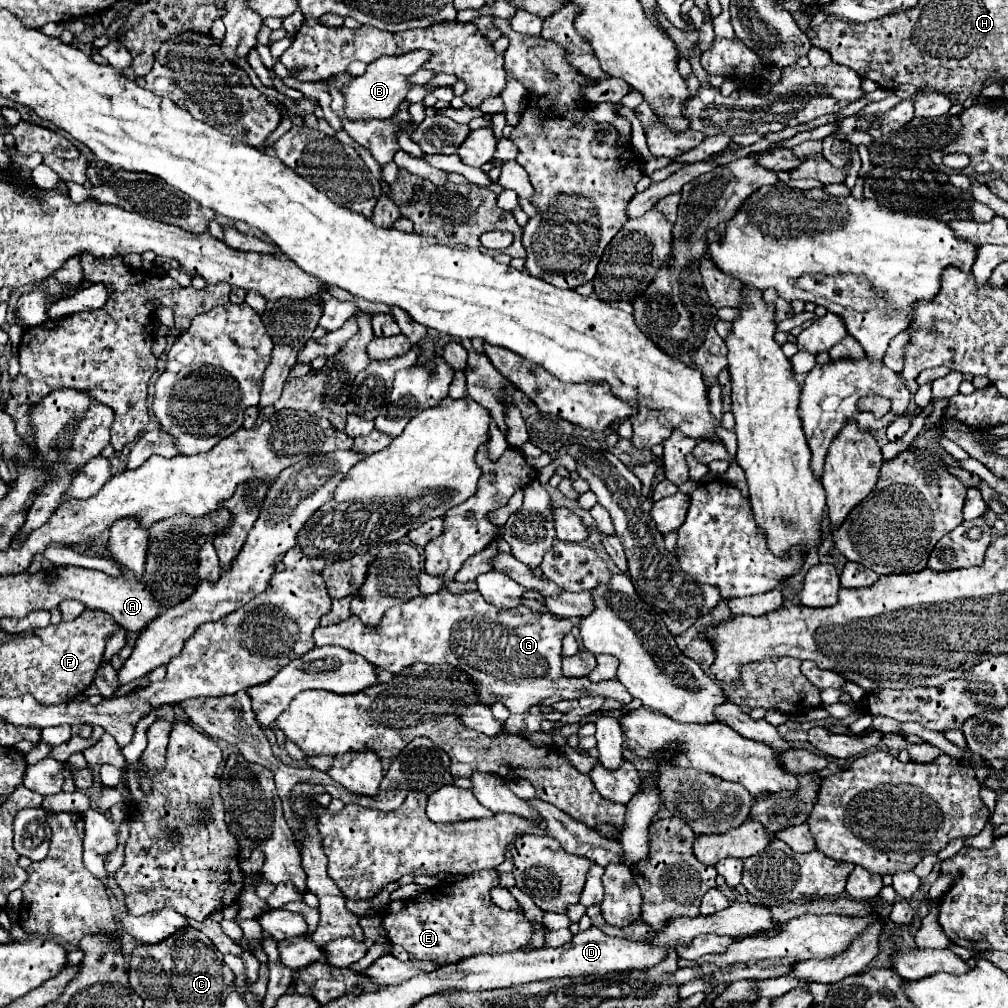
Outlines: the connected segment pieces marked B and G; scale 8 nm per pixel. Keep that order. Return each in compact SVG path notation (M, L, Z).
M416 50L408 52L404 56L382 56L380 60L374 60L368 64L366 72L358 78L352 78L340 94L344 96L344 116L348 120L386 120L396 114L398 106L402 104L406 92L410 90L410 84L406 82L410 74L418 72L424 62L428 62L430 52Z
M440 590L428 598L416 596L400 606L388 608L384 618L378 626L362 624L358 616L350 616L348 620L316 628L314 642L316 646L342 646L350 652L356 652L368 662L390 670L394 674L400 674L404 668L424 662L424 664L450 664L462 672L468 674L468 678L476 684L476 696L478 702L484 706L492 706L494 702L502 702L512 714L524 714L530 710L530 706L542 704L548 696L558 694L564 700L574 700L582 696L602 696L602 698L614 698L620 700L624 706L632 702L630 692L614 678L608 682L592 684L588 678L566 678L560 672L560 660L562 660L562 638L572 630L572 622L564 618L554 618L554 614L534 614L530 608L520 606L512 610L500 610L492 604L488 604L480 592L462 592L462 594L450 594L448 590Z

